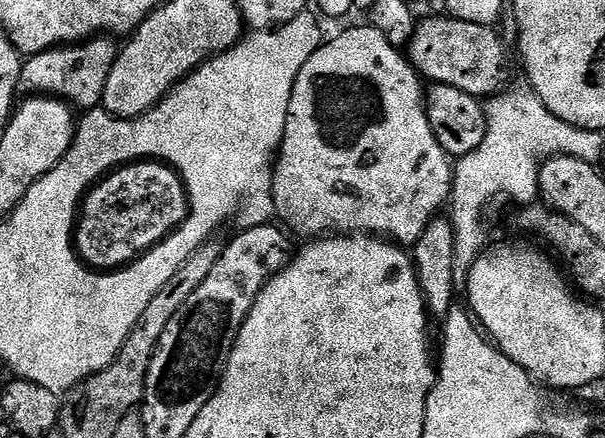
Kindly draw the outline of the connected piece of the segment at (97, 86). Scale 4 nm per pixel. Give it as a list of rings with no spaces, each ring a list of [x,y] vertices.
[[[94,37],[84,43],[52,47],[38,55],[28,56],[21,65],[20,90],[33,97],[63,99],[70,107],[88,113],[102,106],[107,77],[117,60],[118,44],[109,37]]]

